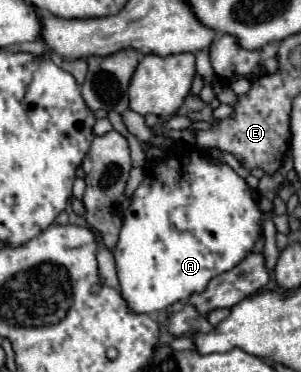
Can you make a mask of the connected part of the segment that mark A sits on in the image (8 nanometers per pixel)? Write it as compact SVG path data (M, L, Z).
M176 147L162 163L150 167L146 173L148 175L134 191L132 203L126 209L120 239L114 249L120 293L128 303L128 309L138 315L166 311L174 301L186 301L192 293L204 291L212 277L238 265L258 239L258 223L262 215L244 179L228 165L210 165L204 159L204 153L196 147Z

